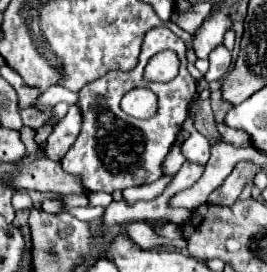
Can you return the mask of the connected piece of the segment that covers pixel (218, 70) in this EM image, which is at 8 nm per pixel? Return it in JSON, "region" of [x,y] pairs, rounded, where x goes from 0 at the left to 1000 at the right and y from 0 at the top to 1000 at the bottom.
{"region":[[[824,165],[816,180],[801,180],[801,188],[787,195],[779,224],[787,224],[787,254],[779,254],[779,268],[764,276],[764,290],[772,290],[779,305],[794,305],[794,298],[816,298],[831,276],[846,276],[846,261],[861,254],[869,202],[861,202],[861,188],[854,188],[839,165]]]}

